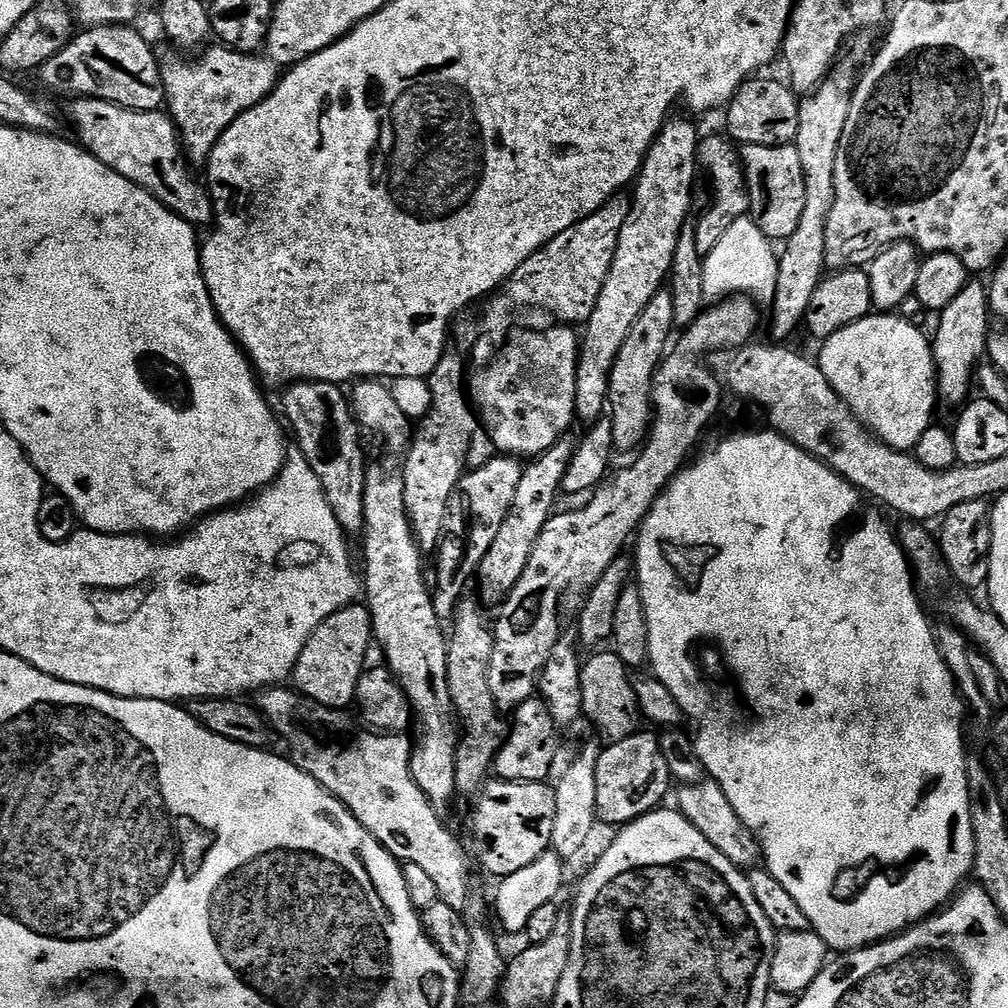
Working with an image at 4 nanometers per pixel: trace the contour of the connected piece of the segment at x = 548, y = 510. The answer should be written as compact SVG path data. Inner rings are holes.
M575 439L560 440L525 467L522 482L518 482L518 490L514 493L514 506L510 506L510 514L506 514L506 522L502 522L498 538L494 538L494 546L490 546L486 558L482 558L478 584L480 580L480 588L486 599L503 601L518 582L518 578L522 578L522 570L526 570L526 562L530 562L534 542L538 542L542 526L546 526L546 522L554 514L556 499L562 496L566 470L570 466L572 455L576 453L576 445Z

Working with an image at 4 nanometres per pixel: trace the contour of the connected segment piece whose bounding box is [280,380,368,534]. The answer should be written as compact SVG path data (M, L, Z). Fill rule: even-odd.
M301 380L299 382L293 382L283 389L284 397L281 398L280 404L284 407L283 419L286 421L288 419L287 427L290 429L292 427L292 432L296 435L295 447L299 452L304 455L306 462L310 462L310 470L314 470L314 474L318 474L318 482L322 482L322 490L326 494L326 502L330 506L330 510L334 510L334 518L338 518L338 526L346 534L356 534L363 533L364 530L364 495L366 494L366 474L368 469L366 467L366 459L364 460L364 448L360 445L360 436L362 437L362 429L359 424L356 423L356 418L352 414L352 409L350 407L349 397L344 392L345 389L339 384L327 384L321 380Z

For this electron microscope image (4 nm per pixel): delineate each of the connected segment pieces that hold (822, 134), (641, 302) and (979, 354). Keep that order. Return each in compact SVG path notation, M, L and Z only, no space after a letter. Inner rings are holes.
M841 59L836 67L828 74L827 80L816 89L815 92L805 95L800 100L800 121L798 122L798 134L795 146L802 158L802 170L805 172L806 202L802 210L802 218L798 226L783 241L782 251L779 253L780 273L778 274L778 286L776 287L776 299L771 305L772 324L770 332L775 343L785 343L792 333L803 325L804 315L808 313L810 298L814 298L814 290L818 290L821 280L826 275L826 222L830 210L834 206L834 162L838 158L838 146L842 142L842 134L846 130L846 118L850 114L850 102L852 92L856 88L858 68L850 61Z
M678 116L671 117L667 123L664 124L663 130L659 132L656 136L654 144L652 144L650 150L644 156L643 166L640 168L640 175L637 176L635 192L632 193L632 208L630 214L627 216L627 220L624 226L622 226L622 231L619 235L618 250L615 251L614 262L611 263L610 273L607 274L607 280L604 283L602 288L602 293L598 298L598 305L595 306L594 314L591 315L591 318L588 319L588 323L584 326L582 341L581 341L581 350L580 350L580 360L578 374L576 375L576 388L575 388L575 406L576 406L576 415L579 421L586 421L586 424L595 423L597 420L603 417L605 410L607 409L608 402L608 392L609 392L609 373L612 372L613 364L616 361L618 354L621 352L621 348L624 342L626 342L626 337L630 334L630 330L633 329L634 324L638 320L638 315L642 314L642 310L650 302L650 298L654 297L659 293L669 274L672 270L674 250L677 249L678 238L681 234L681 228L684 224L689 221L690 208L692 206L692 192L694 190L694 182L696 180L696 170L698 172L698 167L700 164L699 161L699 141L700 133L698 134L697 128L686 118L678 118Z
M969 279L967 286L939 313L936 324L936 340L931 341L932 357L936 360L936 387L941 401L960 406L969 399L968 391L974 388L974 369L985 359L990 339L988 320L990 321L989 289L983 279Z

